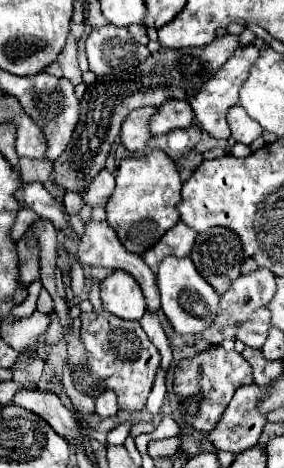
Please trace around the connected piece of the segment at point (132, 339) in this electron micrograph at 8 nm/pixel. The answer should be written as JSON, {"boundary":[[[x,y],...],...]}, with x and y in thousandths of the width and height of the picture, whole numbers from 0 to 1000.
{"boundary":[[[373,660],[289,669],[282,729],[303,746],[303,780],[254,797],[254,818],[268,831],[317,840],[317,827],[366,827],[366,835],[401,835],[415,848],[415,870],[430,878],[500,878],[514,848],[535,835],[556,784],[563,750],[507,712],[486,686],[423,682]]]}

